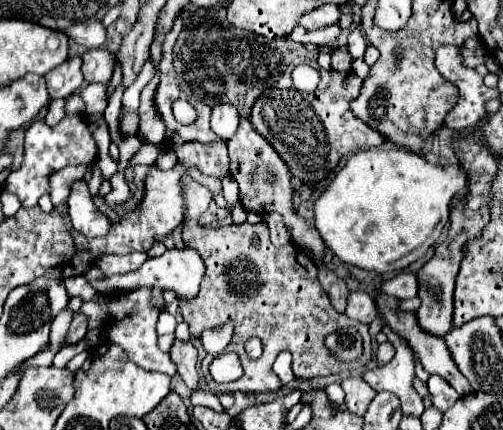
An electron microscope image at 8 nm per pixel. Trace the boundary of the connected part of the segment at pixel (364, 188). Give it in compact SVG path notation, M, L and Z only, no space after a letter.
M382 148L380 150L364 150L364 152L358 152L358 154L350 156L346 166L334 176L334 180L328 184L328 188L316 198L316 202L314 202L314 226L320 232L324 244L334 252L334 256L340 262L344 262L348 266L356 266L360 270L376 272L376 274L396 272L396 270L402 270L402 268L410 266L418 258L422 258L430 250L430 246L436 244L436 240L438 240L438 236L442 232L442 226L448 222L452 200L458 194L464 194L464 186L466 186L466 174L464 174L464 170L460 166L434 166L434 164L426 162L420 154L414 154L414 152L408 152L408 150L382 150Z

